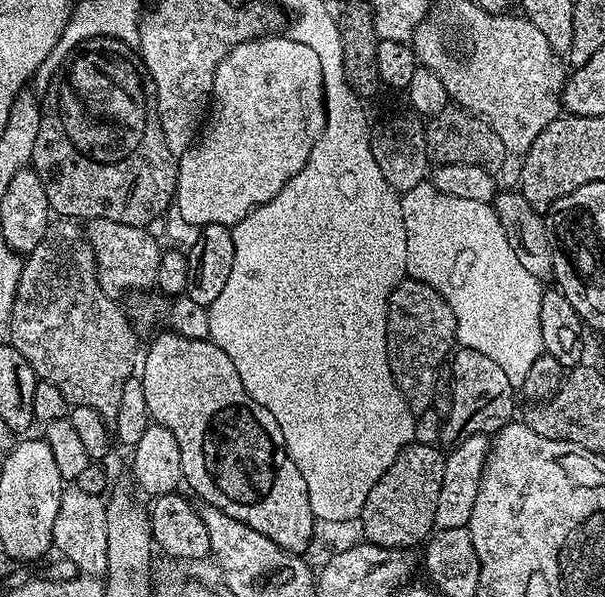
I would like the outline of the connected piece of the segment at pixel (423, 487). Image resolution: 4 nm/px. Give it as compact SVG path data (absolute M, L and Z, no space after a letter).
M409 444L400 451L385 475L373 483L369 499L365 499L365 507L358 520L363 521L363 533L367 536L364 538L370 544L392 551L407 551L410 545L422 546L432 536L445 457L433 446L419 444Z

